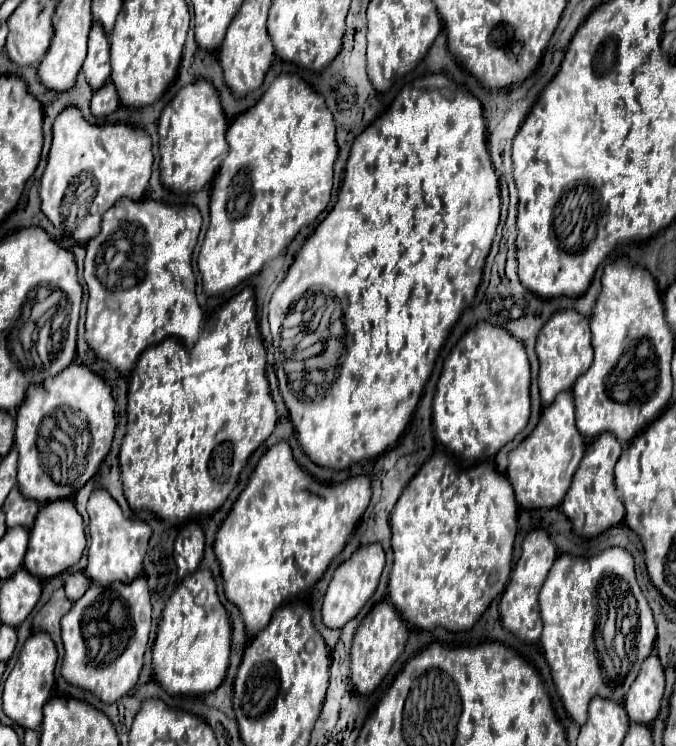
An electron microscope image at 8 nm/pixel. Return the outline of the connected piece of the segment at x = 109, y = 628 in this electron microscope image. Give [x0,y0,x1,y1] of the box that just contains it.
[61,576,151,704]

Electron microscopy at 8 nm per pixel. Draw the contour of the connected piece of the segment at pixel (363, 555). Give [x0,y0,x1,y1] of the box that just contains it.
[323,544,385,630]

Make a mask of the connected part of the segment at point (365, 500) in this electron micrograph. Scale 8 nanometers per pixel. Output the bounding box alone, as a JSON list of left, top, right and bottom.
[213,440,371,636]

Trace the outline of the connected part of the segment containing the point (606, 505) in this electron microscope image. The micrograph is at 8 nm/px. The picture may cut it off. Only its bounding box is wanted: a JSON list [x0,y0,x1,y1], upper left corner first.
[561,432,625,540]

